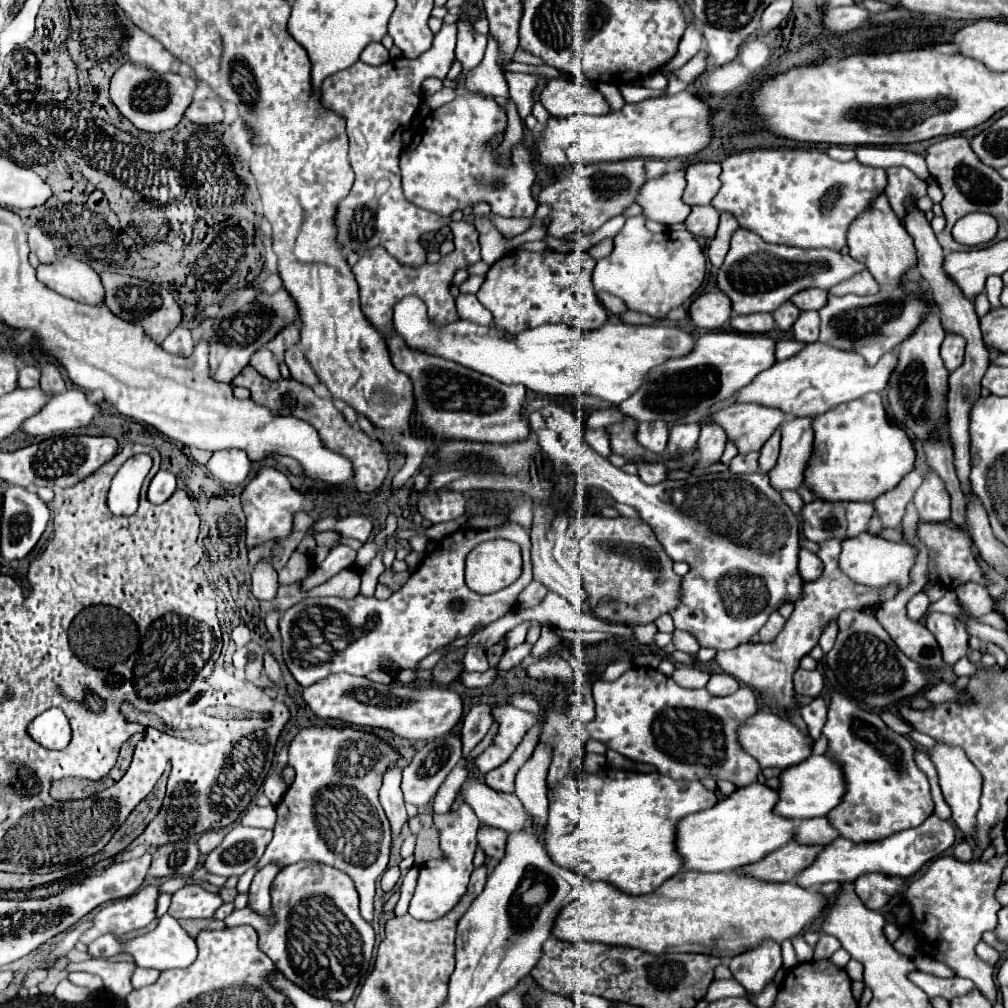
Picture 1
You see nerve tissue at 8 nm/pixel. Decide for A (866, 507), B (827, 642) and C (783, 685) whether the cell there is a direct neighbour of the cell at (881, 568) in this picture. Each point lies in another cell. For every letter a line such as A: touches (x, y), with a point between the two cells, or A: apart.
A: touches (856, 534)
B: apart
C: touches (847, 574)

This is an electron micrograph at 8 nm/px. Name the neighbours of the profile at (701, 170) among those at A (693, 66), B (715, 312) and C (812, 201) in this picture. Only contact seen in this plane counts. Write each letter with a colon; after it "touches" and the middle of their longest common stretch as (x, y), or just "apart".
A: apart
B: apart
C: touches (720, 183)

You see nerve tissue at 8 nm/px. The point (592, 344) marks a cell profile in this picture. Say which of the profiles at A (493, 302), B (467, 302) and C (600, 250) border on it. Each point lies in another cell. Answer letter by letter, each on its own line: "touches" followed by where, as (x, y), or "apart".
A: touches (550, 323)
B: touches (470, 320)
C: apart

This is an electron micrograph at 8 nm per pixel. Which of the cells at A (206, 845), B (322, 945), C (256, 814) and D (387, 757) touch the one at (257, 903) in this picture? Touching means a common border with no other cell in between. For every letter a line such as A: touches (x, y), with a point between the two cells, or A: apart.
A: apart
B: touches (271, 905)
C: apart
D: touches (268, 864)

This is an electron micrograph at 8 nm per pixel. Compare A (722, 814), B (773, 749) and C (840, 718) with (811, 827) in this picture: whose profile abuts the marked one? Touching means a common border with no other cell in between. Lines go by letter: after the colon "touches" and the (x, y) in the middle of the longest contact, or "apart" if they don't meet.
A: touches (794, 831)
B: apart
C: touches (831, 825)

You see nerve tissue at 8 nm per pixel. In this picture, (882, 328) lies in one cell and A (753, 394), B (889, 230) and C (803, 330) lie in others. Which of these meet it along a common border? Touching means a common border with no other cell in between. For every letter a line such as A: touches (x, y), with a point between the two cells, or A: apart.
A: touches (855, 352)
B: touches (892, 286)
C: touches (819, 325)

